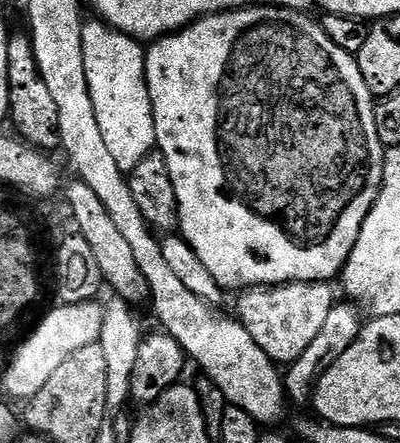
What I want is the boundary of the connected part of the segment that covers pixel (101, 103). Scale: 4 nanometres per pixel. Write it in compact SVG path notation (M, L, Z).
M100 18L90 20L83 22L83 65L87 69L87 85L91 89L103 141L107 149L111 149L119 169L128 173L157 145L153 106L145 80L146 48L133 36L102 23Z

